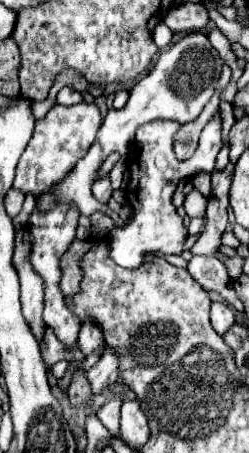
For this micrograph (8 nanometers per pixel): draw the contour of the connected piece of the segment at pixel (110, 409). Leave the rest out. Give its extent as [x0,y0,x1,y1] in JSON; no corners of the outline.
[97,398,121,436]

